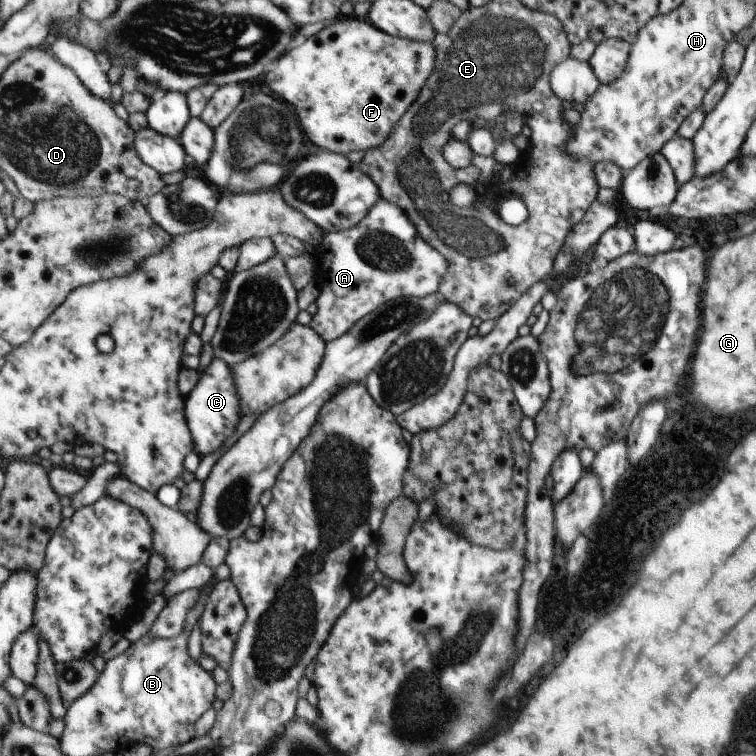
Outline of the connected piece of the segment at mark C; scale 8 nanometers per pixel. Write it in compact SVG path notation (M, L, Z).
M216 359L204 371L199 385L187 397L187 416L189 427L195 437L195 448L200 459L222 444L236 432L236 426L244 414L241 412L241 400L237 391L233 370L225 360Z

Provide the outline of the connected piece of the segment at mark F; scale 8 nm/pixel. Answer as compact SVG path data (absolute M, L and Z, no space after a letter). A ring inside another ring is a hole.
M341 18L327 24L314 37L310 37L305 43L295 49L292 49L280 62L280 66L270 72L265 79L270 89L277 94L280 99L284 99L287 103L294 104L299 110L301 124L308 132L308 138L320 148L333 153L347 155L349 152L362 150L366 152L373 148L379 147L394 132L395 124L402 118L402 115L408 110L408 107L418 98L418 92L422 90L424 83L428 80L435 70L435 60L438 59L438 51L432 41L408 40L405 38L395 37L385 33L381 29L377 29L375 25L365 19L360 18Z

